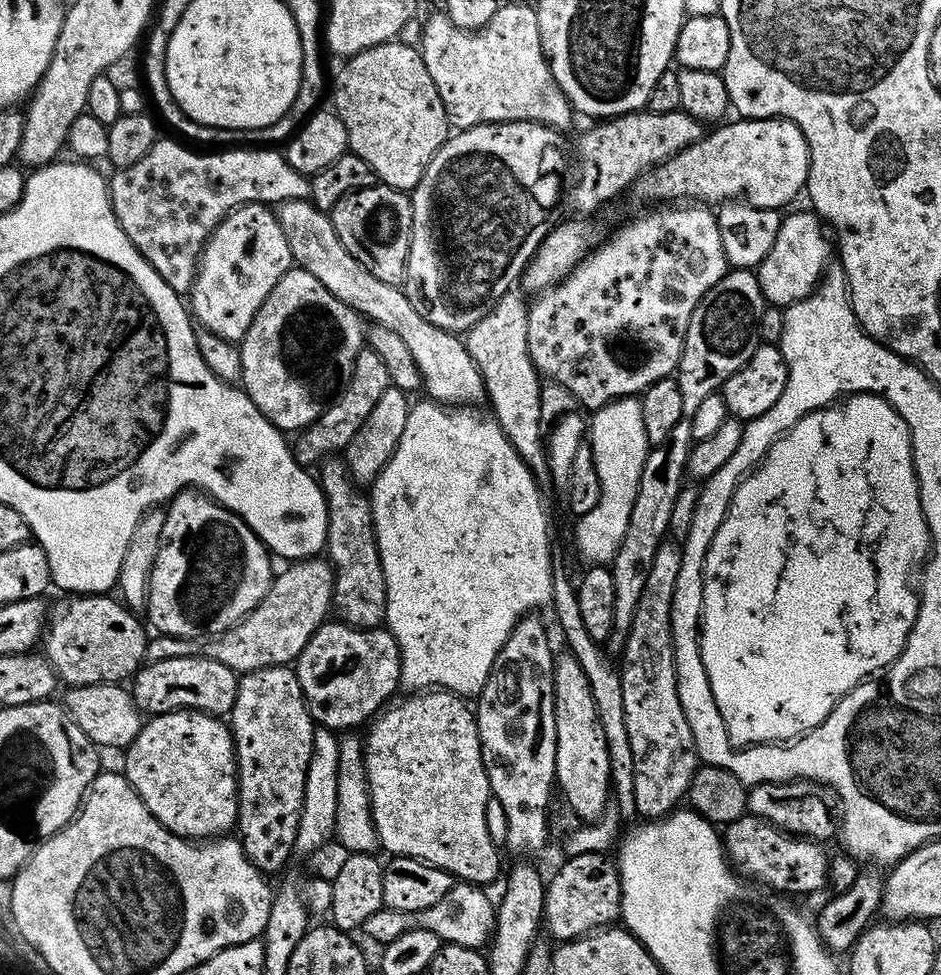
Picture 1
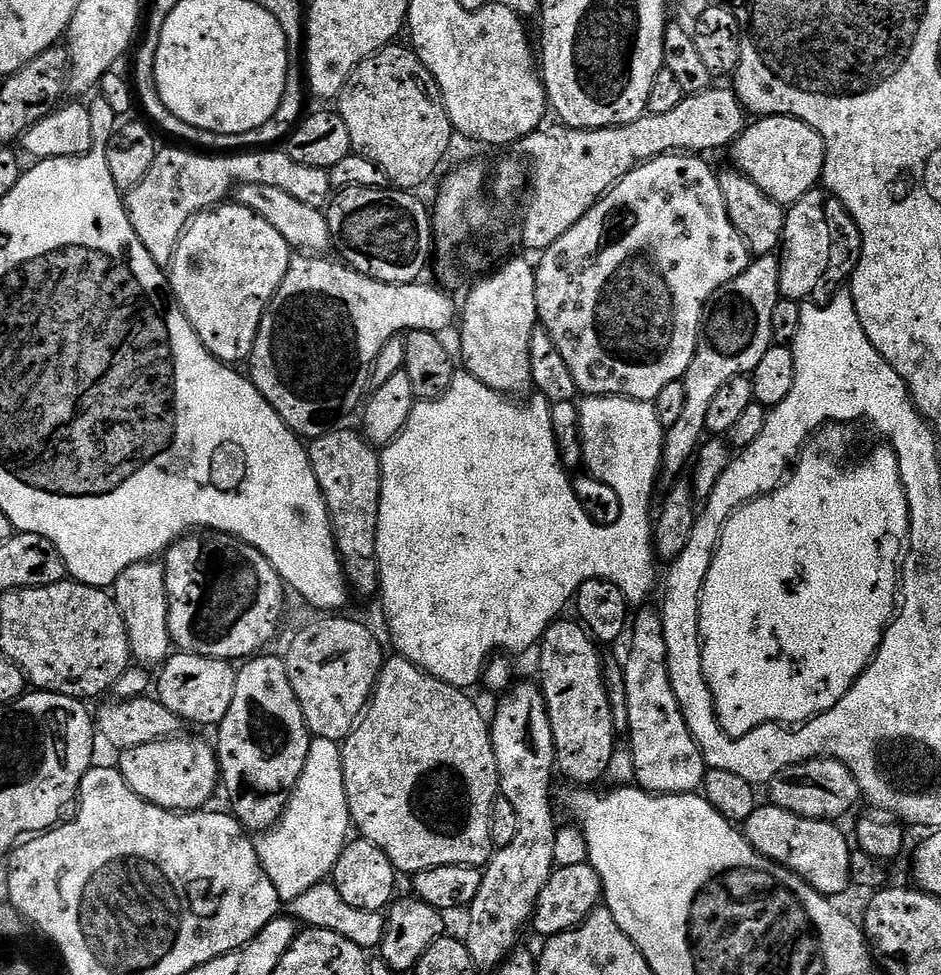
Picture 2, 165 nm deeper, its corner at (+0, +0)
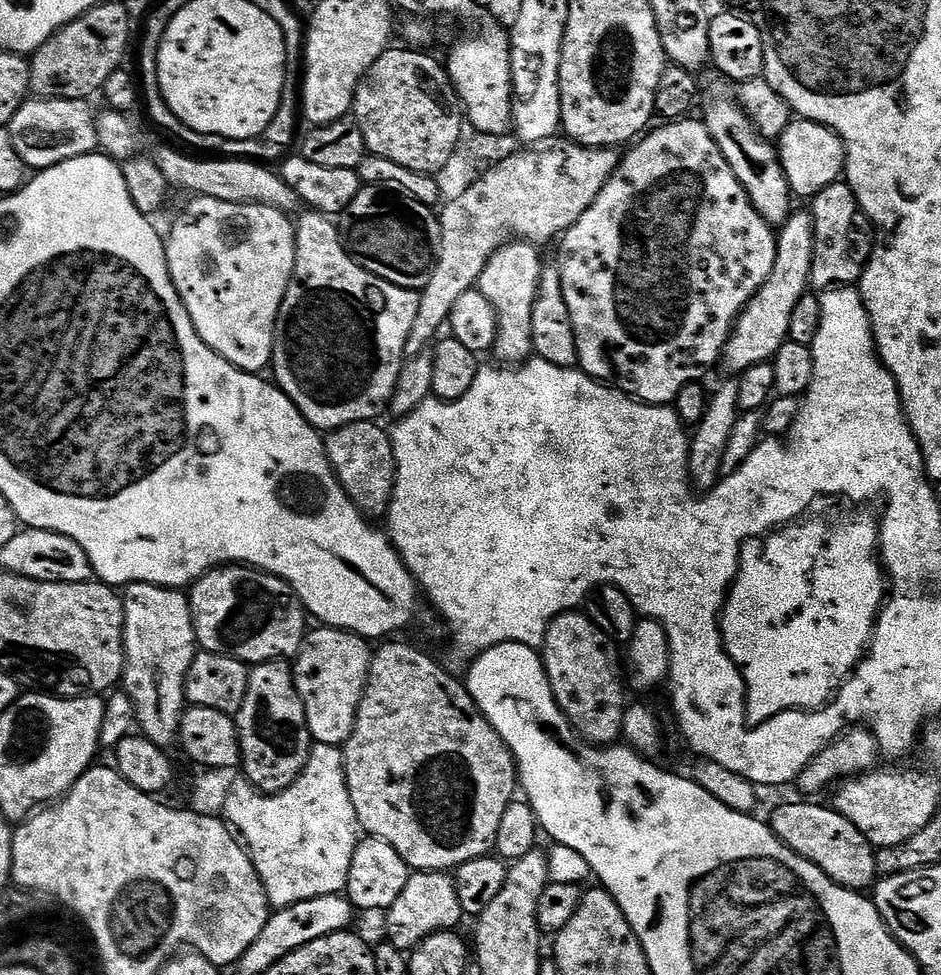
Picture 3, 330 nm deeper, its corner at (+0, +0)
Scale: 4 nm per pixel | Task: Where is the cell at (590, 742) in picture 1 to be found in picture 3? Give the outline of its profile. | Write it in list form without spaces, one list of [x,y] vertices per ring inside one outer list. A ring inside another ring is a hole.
[[[576,610],[562,612],[548,625],[542,645],[544,672],[548,675],[557,706],[571,720],[572,727],[577,733],[593,745],[608,746],[619,741],[622,736],[623,713],[621,704],[616,705],[621,702],[624,694],[624,688],[620,685],[620,660],[616,657],[618,648],[614,641],[598,627],[595,620],[587,615],[579,616],[580,614]]]

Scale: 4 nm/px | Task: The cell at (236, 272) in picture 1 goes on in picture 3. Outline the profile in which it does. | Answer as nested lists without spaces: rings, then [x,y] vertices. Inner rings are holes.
[[[198,196],[189,199],[189,204],[185,206],[184,213],[177,218],[169,230],[166,232],[166,243],[164,245],[164,256],[168,259],[168,273],[172,279],[172,284],[176,287],[180,301],[184,303],[184,309],[188,311],[190,322],[196,327],[196,333],[226,362],[230,362],[243,372],[253,374],[263,373],[272,363],[272,335],[276,332],[276,319],[280,313],[280,307],[284,301],[284,295],[288,289],[288,284],[292,281],[292,273],[296,271],[296,230],[293,221],[288,221],[287,211],[271,208],[265,204],[235,204],[234,202],[222,202],[218,198],[209,196]]]

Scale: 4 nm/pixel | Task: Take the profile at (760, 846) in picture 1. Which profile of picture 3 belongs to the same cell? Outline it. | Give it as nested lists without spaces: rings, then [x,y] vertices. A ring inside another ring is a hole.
[[[784,804],[773,810],[770,827],[784,845],[796,855],[814,862],[814,866],[818,866],[818,870],[825,872],[835,884],[853,890],[868,890],[877,883],[877,849],[854,822],[850,822],[832,806],[823,808],[820,804]]]

